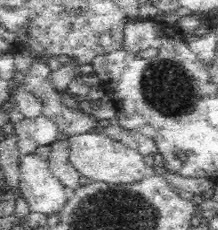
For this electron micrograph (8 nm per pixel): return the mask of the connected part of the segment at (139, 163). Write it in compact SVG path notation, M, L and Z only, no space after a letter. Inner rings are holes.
M99 131L74 134L66 138L70 144L70 162L78 173L90 179L91 182L106 182L107 184L126 185L139 182L145 177L150 177L152 171L146 165L144 156L126 144L116 141Z

